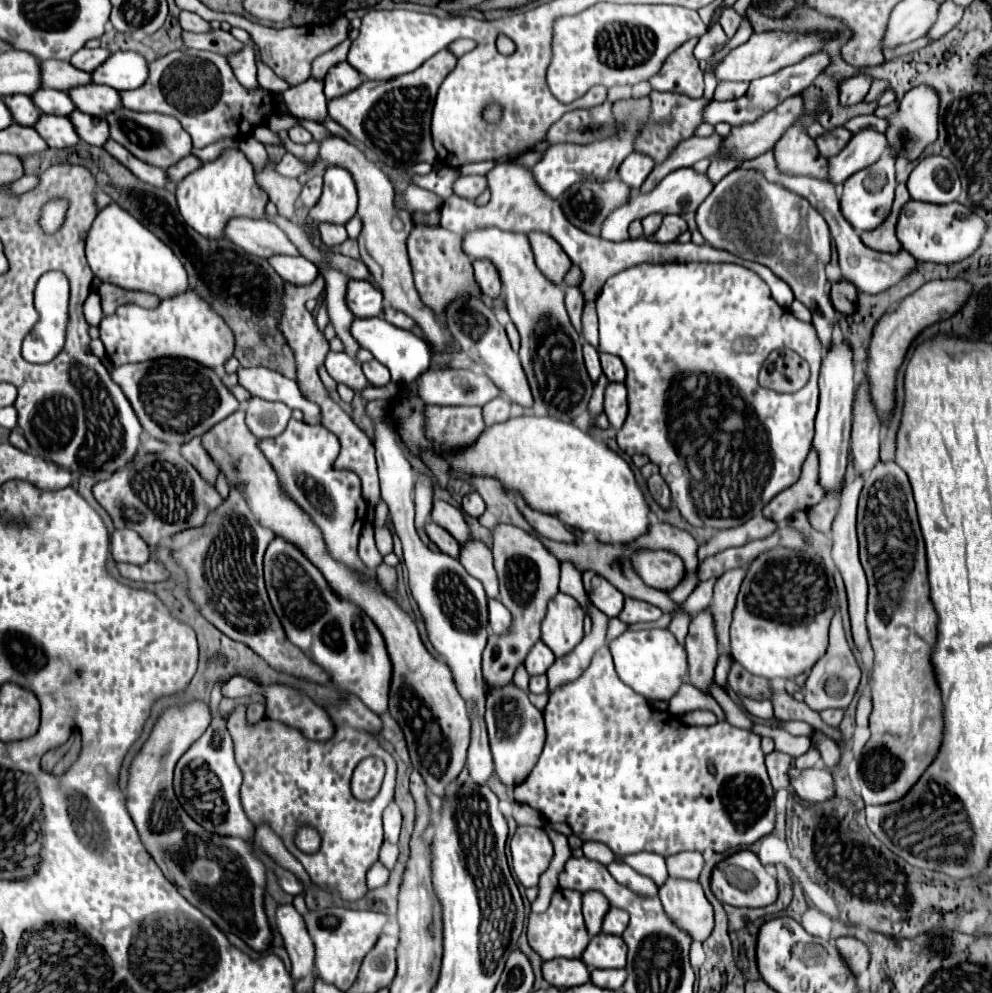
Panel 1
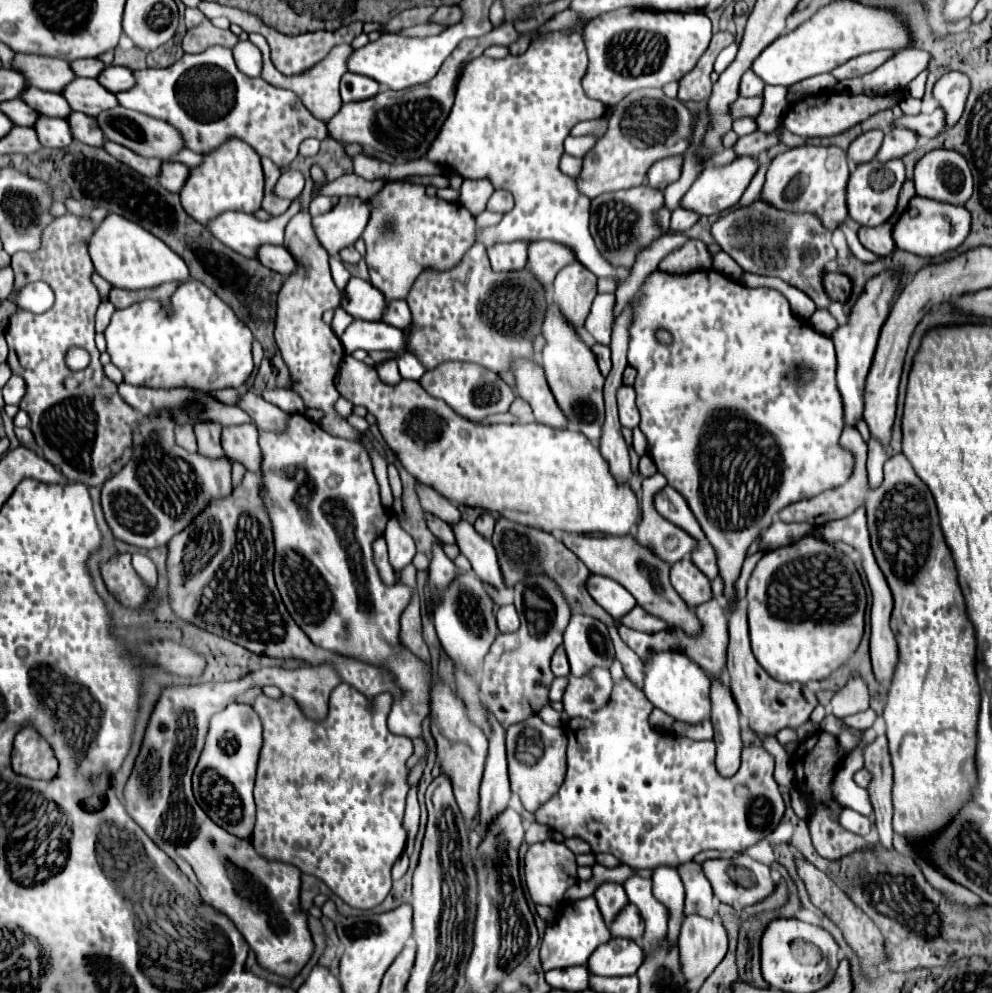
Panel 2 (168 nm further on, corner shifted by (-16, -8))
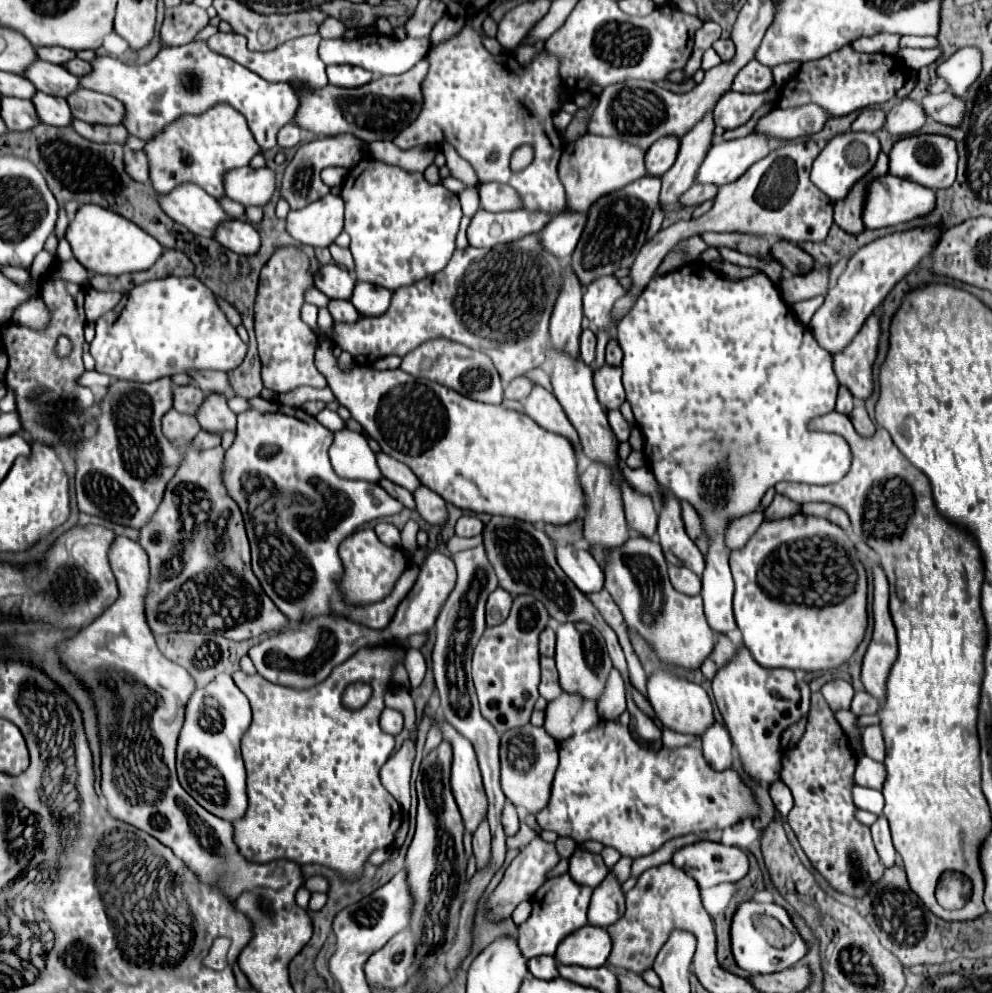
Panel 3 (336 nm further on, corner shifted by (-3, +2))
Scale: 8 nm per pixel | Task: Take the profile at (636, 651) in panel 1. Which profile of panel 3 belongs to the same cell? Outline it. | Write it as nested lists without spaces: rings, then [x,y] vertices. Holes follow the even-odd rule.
[[[659,670],[647,680],[647,692],[649,692],[651,706],[665,728],[701,738],[703,730],[707,730],[707,728],[711,728],[711,724],[715,724],[713,704],[711,704],[707,692],[699,684],[681,680],[667,670]]]

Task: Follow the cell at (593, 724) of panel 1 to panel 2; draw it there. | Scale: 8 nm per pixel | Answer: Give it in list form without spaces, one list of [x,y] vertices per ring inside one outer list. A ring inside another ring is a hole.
[[[624,676],[622,680],[614,682],[614,688],[612,688],[612,694],[610,694],[610,700],[606,702],[606,706],[602,706],[600,710],[594,710],[590,712],[584,720],[582,718],[570,718],[566,722],[566,736],[568,736],[568,770],[566,770],[566,778],[560,786],[560,790],[548,800],[544,802],[544,806],[540,806],[534,816],[538,822],[542,824],[548,824],[550,828],[558,830],[562,836],[566,838],[582,838],[586,840],[590,846],[592,846],[592,852],[608,852],[612,856],[616,856],[622,864],[628,864],[630,868],[656,868],[656,866],[662,866],[662,864],[668,864],[668,866],[680,866],[684,862],[690,862],[696,854],[704,852],[704,850],[720,850],[720,852],[744,852],[746,848],[754,846],[756,842],[768,838],[774,828],[780,824],[782,816],[784,816],[784,800],[782,800],[782,794],[778,790],[778,784],[774,780],[774,756],[768,754],[762,746],[744,746],[742,748],[742,764],[740,764],[740,770],[732,776],[732,778],[722,778],[714,766],[714,756],[716,756],[716,744],[712,740],[702,740],[702,742],[696,742],[696,740],[690,740],[690,738],[684,738],[684,736],[676,736],[672,732],[660,732],[656,728],[650,726],[648,722],[648,716],[652,712],[652,704],[650,700],[644,696],[644,692],[634,686],[634,682]]]

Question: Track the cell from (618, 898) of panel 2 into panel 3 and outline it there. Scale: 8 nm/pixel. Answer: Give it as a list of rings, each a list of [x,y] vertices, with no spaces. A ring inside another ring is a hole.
[[[577,846],[573,856],[569,858],[569,876],[577,884],[595,888],[601,884],[601,880],[607,876],[607,872],[609,872],[609,868],[603,864],[601,854],[593,854],[589,850],[583,850],[581,846]]]

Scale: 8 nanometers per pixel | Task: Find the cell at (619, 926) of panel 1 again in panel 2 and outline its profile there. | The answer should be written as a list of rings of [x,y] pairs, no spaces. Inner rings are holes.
[[[628,904],[624,908],[624,912],[618,914],[618,918],[612,922],[610,926],[612,936],[618,938],[628,938],[634,940],[638,944],[642,944],[642,936],[644,936],[644,920],[640,916],[640,910],[634,904]]]

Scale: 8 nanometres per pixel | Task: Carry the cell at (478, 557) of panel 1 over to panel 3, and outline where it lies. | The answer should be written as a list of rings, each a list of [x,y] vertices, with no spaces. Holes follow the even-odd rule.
[[[421,484],[421,488],[413,492],[413,498],[415,498],[417,512],[421,514],[423,520],[427,520],[429,524],[439,524],[439,526],[445,524],[447,508],[439,494],[435,494],[433,490],[427,490],[427,486]]]

